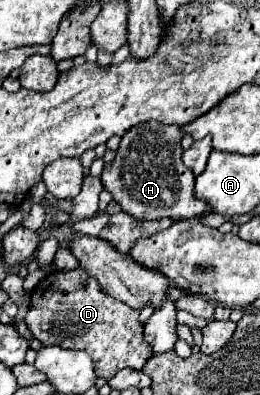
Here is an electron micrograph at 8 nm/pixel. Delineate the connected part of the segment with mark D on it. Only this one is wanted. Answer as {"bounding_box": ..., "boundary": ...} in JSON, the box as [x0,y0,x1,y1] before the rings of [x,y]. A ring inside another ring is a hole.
{"bounding_box":[24,269,152,379],"boundary":[[[54,269],[32,291],[30,311],[24,319],[24,323],[28,325],[32,337],[36,337],[42,345],[58,345],[64,349],[86,351],[94,359],[96,375],[104,377],[104,379],[112,379],[124,367],[140,371],[144,367],[144,363],[152,357],[150,345],[146,345],[146,341],[144,341],[144,331],[142,331],[142,323],[140,323],[138,315],[140,315],[138,309],[130,309],[126,303],[102,293],[102,287],[98,285],[98,281],[94,281],[94,277],[90,277],[84,269],[74,269],[74,271]]]}

